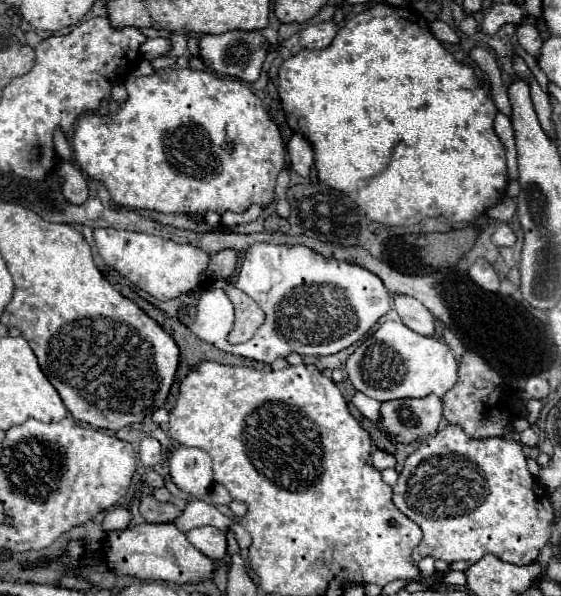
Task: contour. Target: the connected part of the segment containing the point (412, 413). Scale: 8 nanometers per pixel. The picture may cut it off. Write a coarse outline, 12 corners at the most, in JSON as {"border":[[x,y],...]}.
{"border":[[396,399],[380,425],[400,443],[432,435],[442,401]]}

